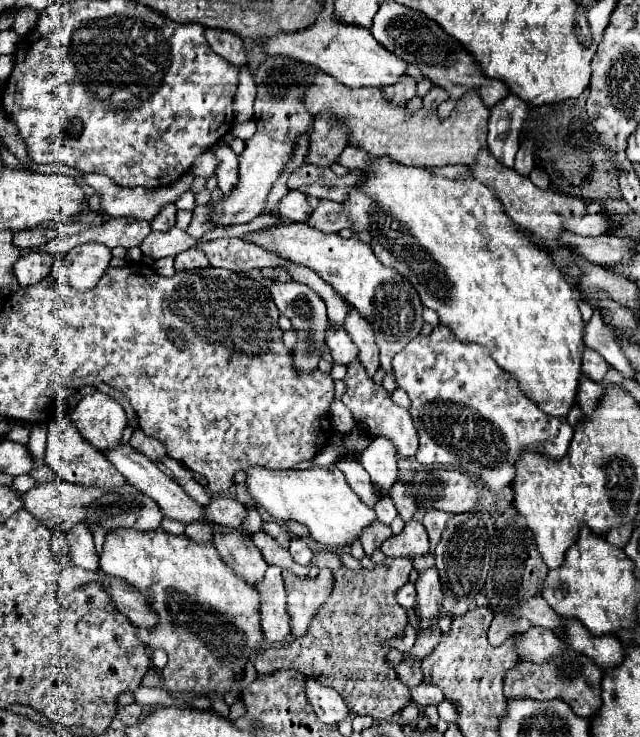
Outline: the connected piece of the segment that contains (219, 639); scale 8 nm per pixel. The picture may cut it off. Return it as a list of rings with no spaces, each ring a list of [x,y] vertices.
[[[119,529],[107,533],[105,549],[99,559],[101,571],[115,575],[131,583],[157,613],[159,621],[151,629],[137,629],[139,641],[149,649],[163,649],[169,655],[165,669],[161,671],[165,691],[191,691],[195,695],[217,693],[225,695],[231,691],[235,679],[243,675],[247,661],[261,649],[261,601],[255,587],[247,587],[237,575],[231,575],[229,567],[219,559],[219,553],[211,543],[195,543],[185,535],[167,535],[163,529],[157,531],[131,531]]]

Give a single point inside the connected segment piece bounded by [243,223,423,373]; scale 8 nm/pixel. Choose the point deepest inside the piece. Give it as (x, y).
(384, 297)

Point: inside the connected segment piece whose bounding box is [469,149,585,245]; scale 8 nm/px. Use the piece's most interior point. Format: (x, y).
(532, 208)

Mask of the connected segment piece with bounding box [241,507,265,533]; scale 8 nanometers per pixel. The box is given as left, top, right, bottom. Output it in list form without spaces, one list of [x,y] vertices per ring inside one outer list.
[[[249,507],[249,513],[247,513],[247,523],[243,523],[241,527],[247,527],[247,531],[251,529],[253,533],[259,533],[261,529],[263,529],[263,519],[261,519],[261,515],[259,515],[259,511],[255,509],[255,507]]]

